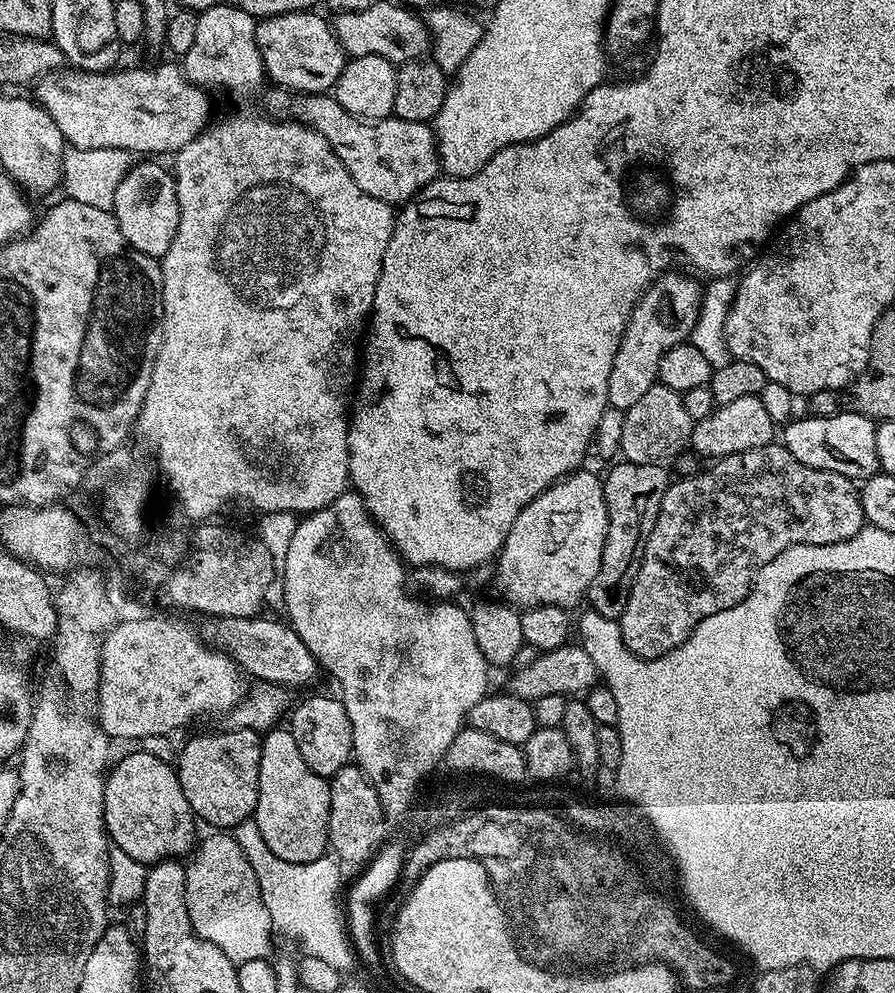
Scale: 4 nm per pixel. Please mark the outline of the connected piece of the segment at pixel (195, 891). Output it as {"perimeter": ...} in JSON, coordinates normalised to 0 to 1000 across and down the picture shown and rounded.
{"perimeter":[[[241,836],[222,847],[208,873],[208,912],[215,935],[230,949],[239,949],[260,971],[296,965],[304,955],[304,925],[293,908],[291,889],[284,872],[265,848],[263,841]]]}

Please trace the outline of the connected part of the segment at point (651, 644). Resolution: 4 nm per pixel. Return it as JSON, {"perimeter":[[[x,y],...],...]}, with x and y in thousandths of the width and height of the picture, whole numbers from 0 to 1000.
{"perimeter":[[[864,445],[856,449],[847,449],[842,453],[829,453],[825,457],[806,459],[799,465],[792,466],[788,475],[778,475],[774,479],[764,479],[761,483],[752,482],[747,486],[744,497],[740,502],[740,510],[735,514],[735,522],[724,539],[724,545],[717,558],[717,570],[713,570],[713,582],[708,582],[708,590],[704,594],[704,602],[699,602],[699,614],[695,614],[691,625],[691,635],[695,638],[697,649],[704,654],[706,660],[716,665],[734,665],[740,659],[762,651],[766,642],[784,626],[784,622],[793,622],[793,618],[802,618],[807,614],[816,614],[840,592],[840,587],[845,584],[846,578],[856,566],[865,566],[874,554],[885,552],[888,548],[908,548],[909,550],[923,550],[924,548],[935,548],[945,546],[954,542],[968,531],[963,506],[961,505],[961,491],[958,484],[945,481],[941,477],[932,477],[924,473],[914,473],[909,469],[901,469],[883,457],[883,453],[876,450],[875,446]]]}

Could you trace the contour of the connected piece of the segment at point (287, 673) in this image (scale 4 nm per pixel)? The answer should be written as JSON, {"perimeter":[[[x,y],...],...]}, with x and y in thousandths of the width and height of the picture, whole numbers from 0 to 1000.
{"perimeter":[[[297,618],[250,623],[232,622],[228,624],[226,639],[229,646],[239,647],[240,652],[263,666],[278,682],[286,681],[282,683],[298,689],[312,689],[324,695],[340,693],[352,687],[353,680],[359,680],[358,668],[351,663],[351,659],[346,659],[342,647],[333,642],[326,629],[313,624],[303,624]]]}

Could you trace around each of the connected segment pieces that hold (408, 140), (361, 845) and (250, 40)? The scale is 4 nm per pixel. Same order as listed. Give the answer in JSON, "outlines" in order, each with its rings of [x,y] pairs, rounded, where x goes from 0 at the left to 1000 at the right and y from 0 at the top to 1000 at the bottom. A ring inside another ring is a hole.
{"outlines":[[[[312,87],[303,91],[305,93],[299,97],[299,105],[308,112],[305,114],[321,115],[360,135],[360,139],[369,143],[373,155],[378,155],[382,167],[387,167],[391,179],[396,179],[396,183],[400,183],[400,187],[404,187],[413,199],[422,199],[439,207],[450,207],[493,176],[487,134],[482,124],[458,123],[440,115],[431,121],[401,121],[375,102],[374,96],[325,97]]],[[[390,771],[369,782],[369,828],[366,848],[370,857],[385,871],[410,871],[430,849],[429,826],[431,819],[411,780],[403,773]]],[[[248,4],[235,6],[229,12],[220,15],[221,30],[217,37],[217,46],[203,57],[203,67],[210,80],[223,86],[229,91],[237,89],[251,89],[264,97],[282,97],[294,85],[297,85],[295,63],[291,57],[286,42],[286,17],[275,14],[275,10],[266,10],[261,6]]]]}

